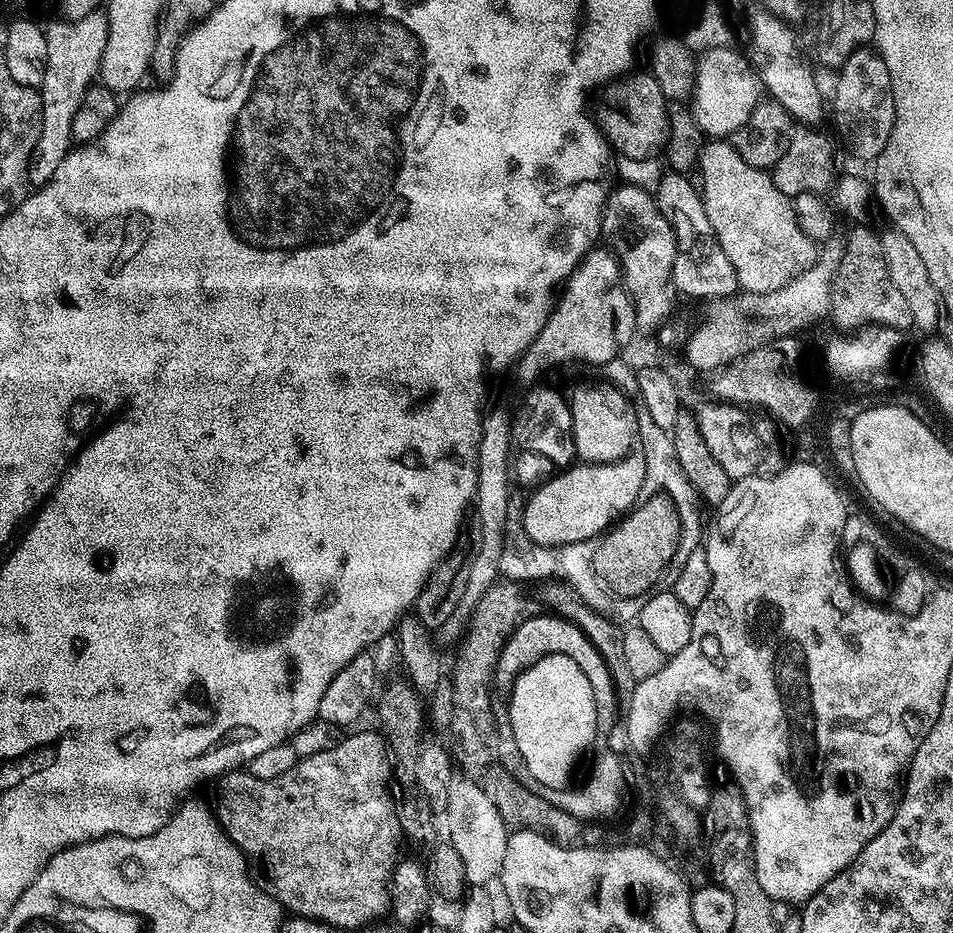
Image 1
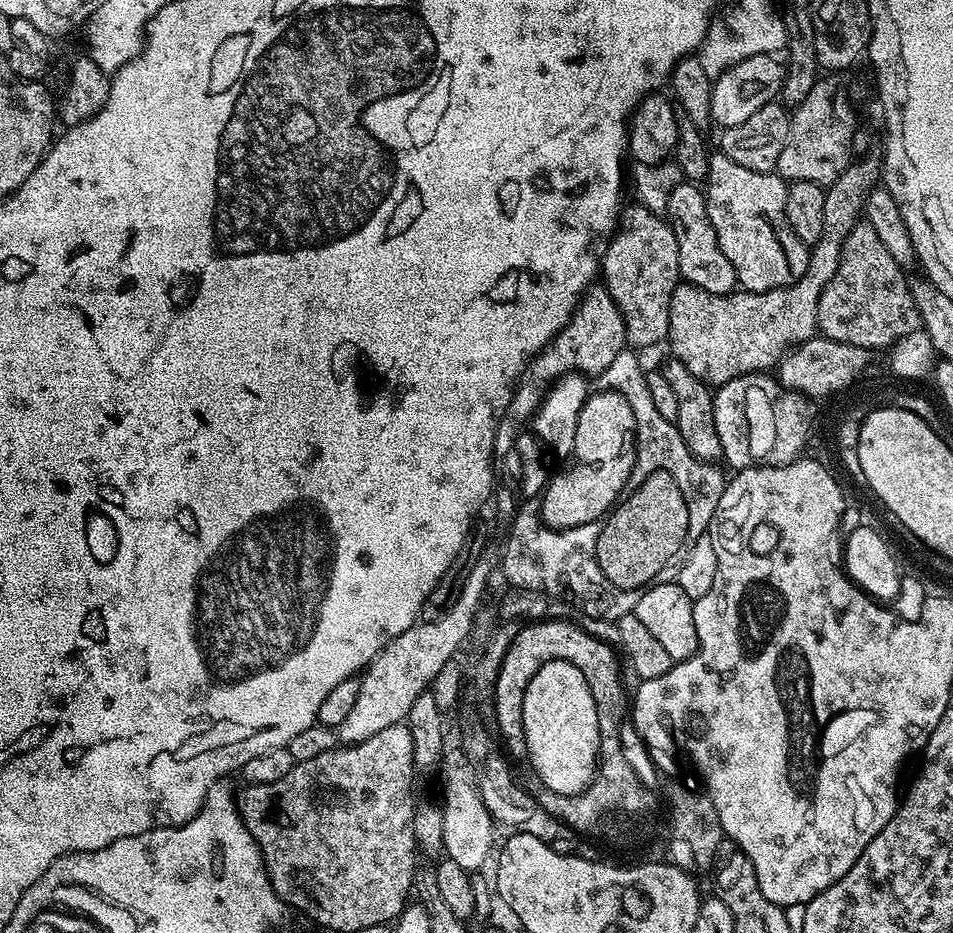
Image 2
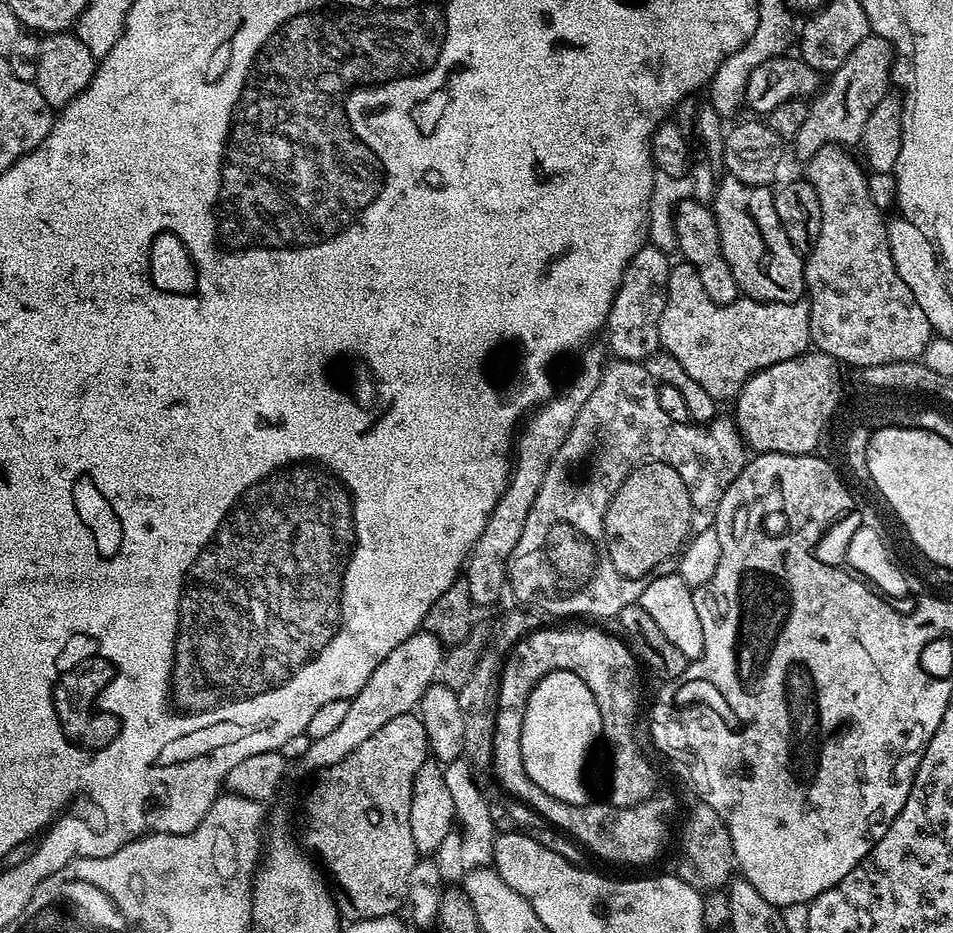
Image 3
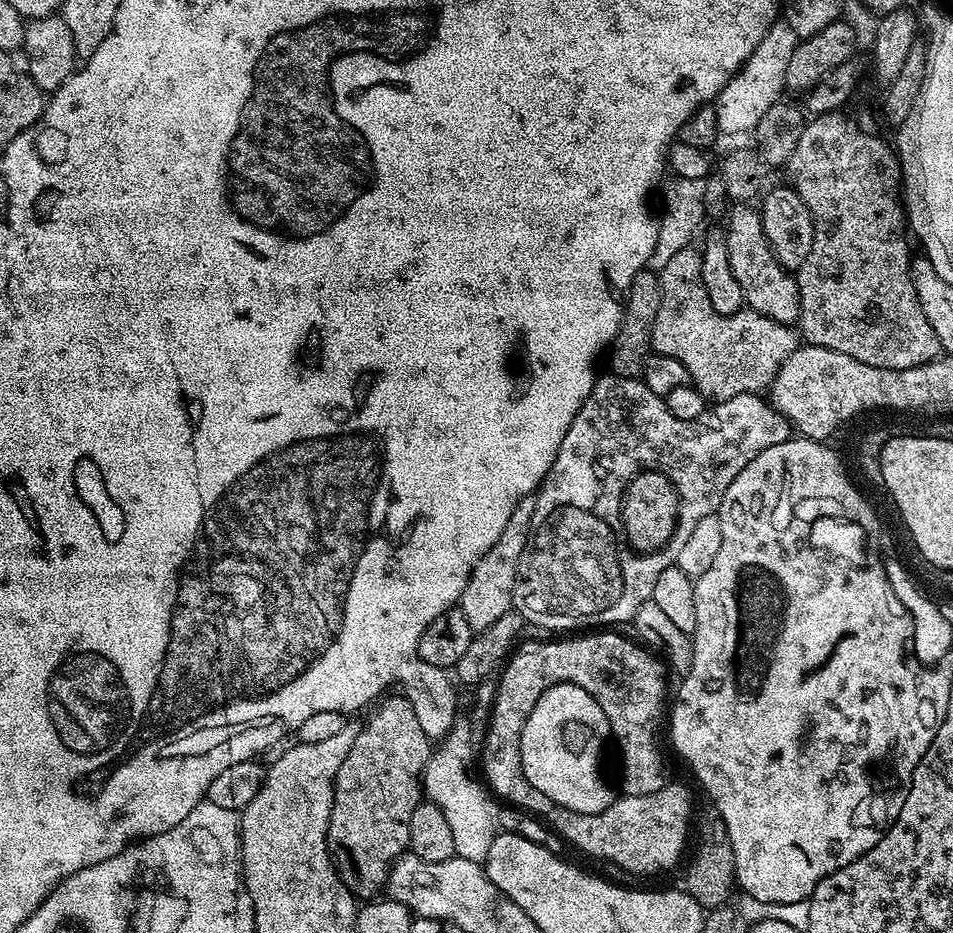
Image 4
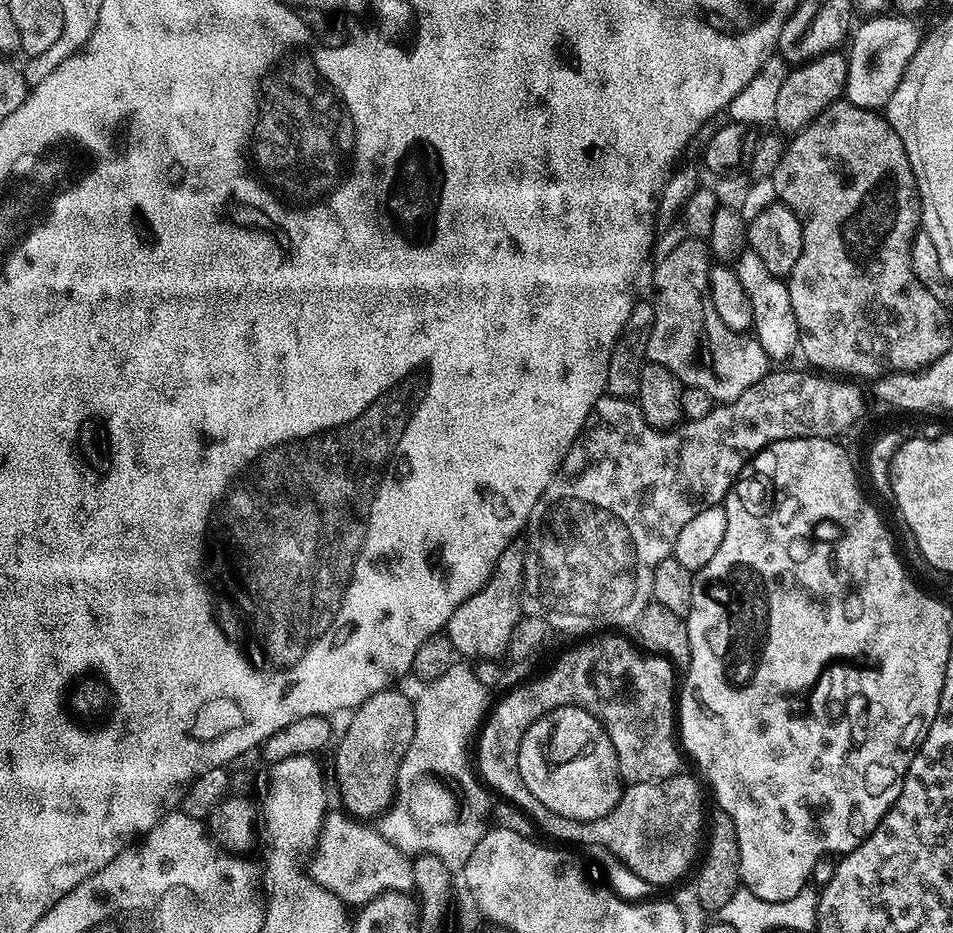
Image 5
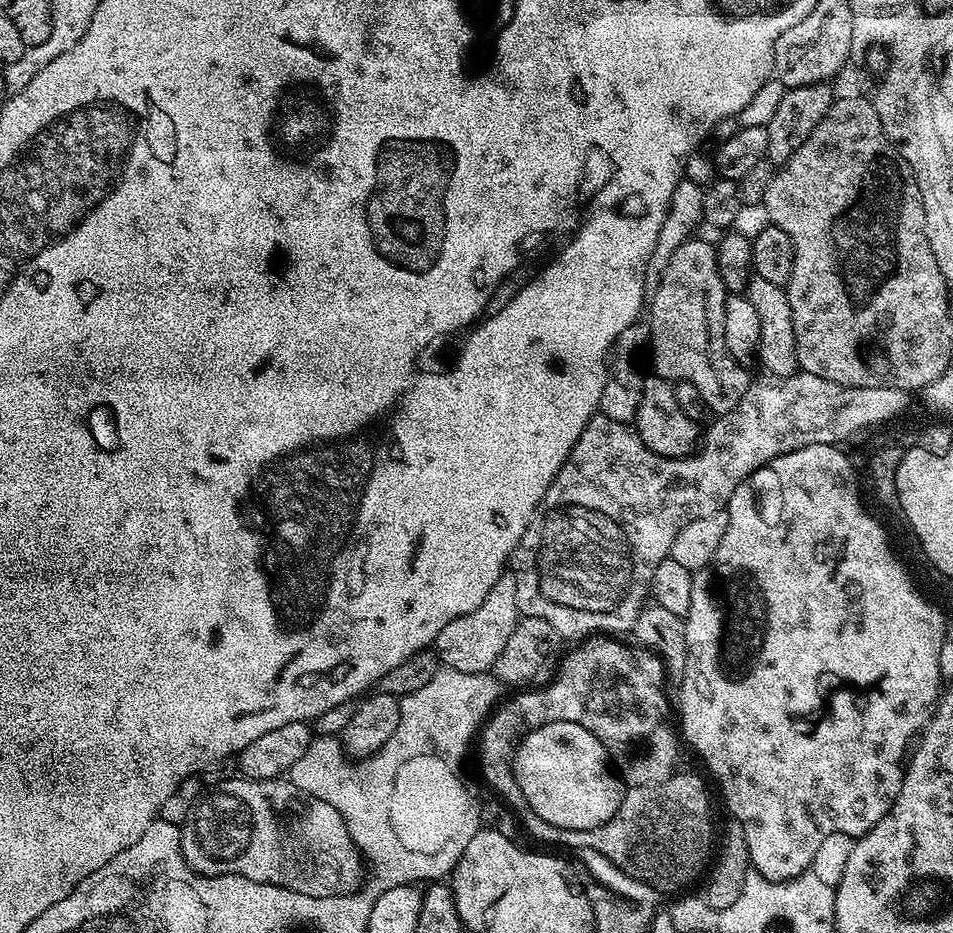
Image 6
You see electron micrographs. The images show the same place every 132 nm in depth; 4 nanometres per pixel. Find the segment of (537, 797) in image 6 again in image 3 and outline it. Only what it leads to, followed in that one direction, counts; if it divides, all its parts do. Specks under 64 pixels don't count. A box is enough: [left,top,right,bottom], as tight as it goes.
[520,672,600,804]

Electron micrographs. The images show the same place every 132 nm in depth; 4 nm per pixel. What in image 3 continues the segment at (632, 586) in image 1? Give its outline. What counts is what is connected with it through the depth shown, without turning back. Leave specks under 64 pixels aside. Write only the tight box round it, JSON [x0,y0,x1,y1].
[606,462,692,580]

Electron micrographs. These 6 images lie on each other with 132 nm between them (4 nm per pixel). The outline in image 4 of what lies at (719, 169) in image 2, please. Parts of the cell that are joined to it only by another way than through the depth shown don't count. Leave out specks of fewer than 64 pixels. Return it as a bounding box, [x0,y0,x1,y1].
[724,202,800,325]

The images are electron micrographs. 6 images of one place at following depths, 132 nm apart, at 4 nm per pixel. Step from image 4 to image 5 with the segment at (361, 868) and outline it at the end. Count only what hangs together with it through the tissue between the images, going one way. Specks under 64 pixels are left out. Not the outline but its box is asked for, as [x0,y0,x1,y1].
[335,687,414,822]

